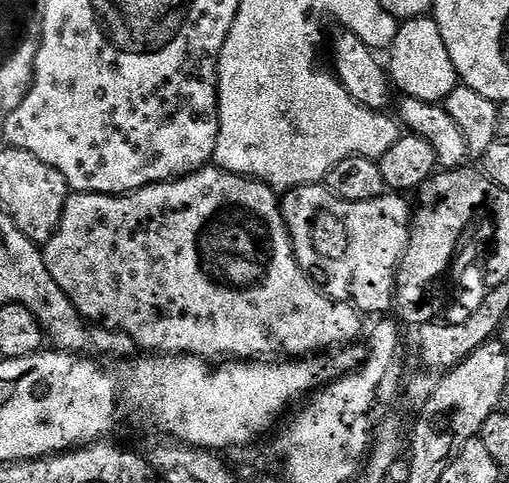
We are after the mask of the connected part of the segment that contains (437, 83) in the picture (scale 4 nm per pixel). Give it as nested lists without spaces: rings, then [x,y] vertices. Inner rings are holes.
[[[433,16],[413,17],[410,21],[401,22],[397,26],[393,43],[388,46],[388,53],[390,80],[397,92],[399,89],[407,98],[442,103],[460,84],[452,55],[448,55],[448,47],[444,47],[444,35],[440,35],[440,27]]]

